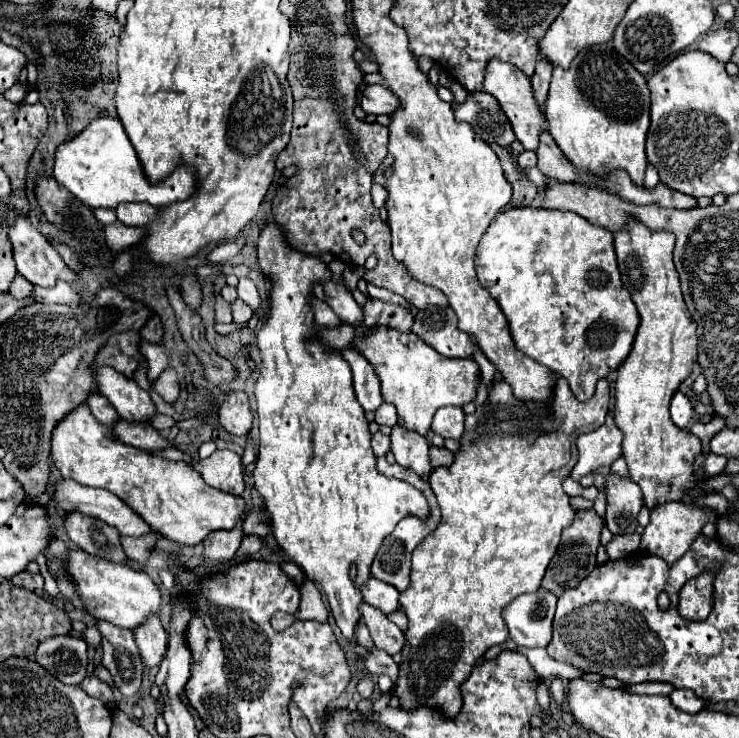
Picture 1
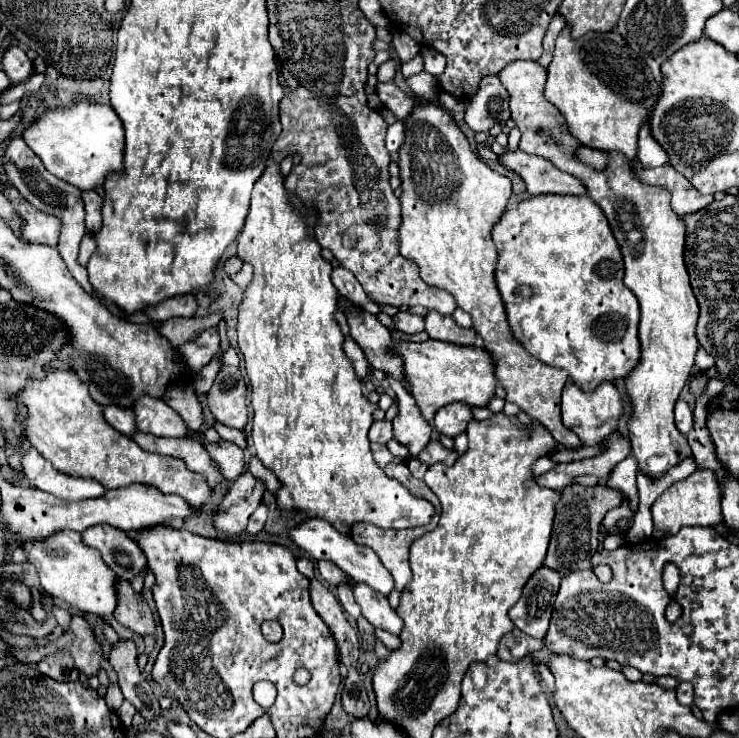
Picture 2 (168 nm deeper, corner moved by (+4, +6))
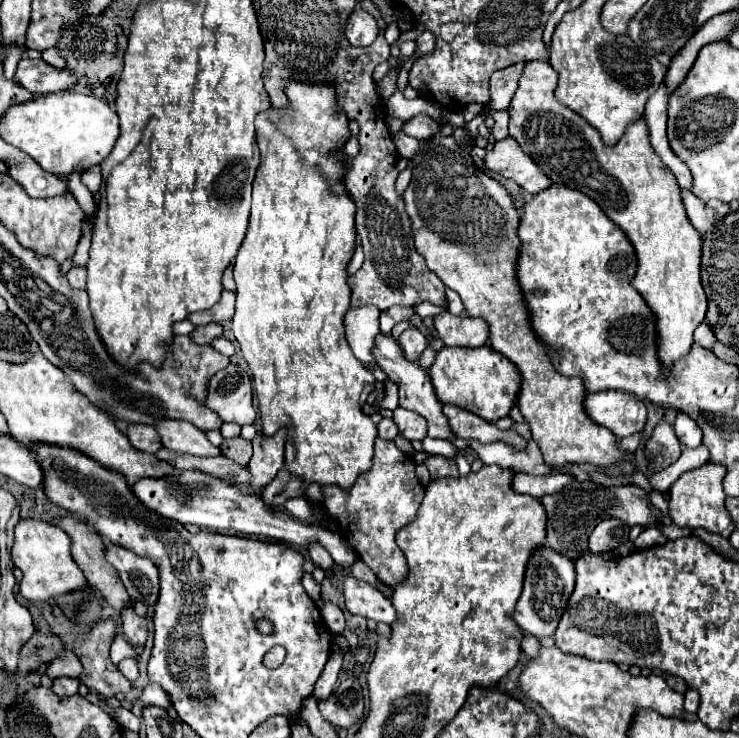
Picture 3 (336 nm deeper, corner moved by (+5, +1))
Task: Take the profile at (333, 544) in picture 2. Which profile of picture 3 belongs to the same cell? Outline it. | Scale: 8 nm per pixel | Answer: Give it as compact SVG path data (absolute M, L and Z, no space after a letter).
M182 471L178 477L160 477L160 479L140 479L138 483L132 485L132 491L136 497L152 511L156 511L162 517L170 517L178 523L194 523L200 529L210 529L210 531L228 531L236 529L238 533L246 535L256 535L256 537L268 537L276 541L284 541L290 545L298 547L308 547L308 543L318 541L322 543L328 553L332 555L334 563L340 567L350 567L356 561L356 553L352 545L348 545L346 537L342 537L336 531L326 531L308 523L302 523L288 513L276 511L268 505L264 505L260 495L254 493L242 493L236 485L228 481L220 481L218 477L212 477L208 473L196 471Z

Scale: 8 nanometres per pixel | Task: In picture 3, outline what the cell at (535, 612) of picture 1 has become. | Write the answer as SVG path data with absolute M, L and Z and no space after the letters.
M548 545L534 549L526 565L524 589L516 603L516 611L514 611L514 621L518 623L518 627L538 639L554 635L558 621L568 605L568 597L572 595L574 585L576 585L574 561L568 561L568 557L560 557L560 553L552 553Z

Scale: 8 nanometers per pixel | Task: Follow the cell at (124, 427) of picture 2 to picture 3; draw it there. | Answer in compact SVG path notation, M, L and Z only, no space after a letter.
M128 423L126 425L126 435L130 439L130 443L144 451L144 453L156 453L158 449L162 449L160 445L160 437L156 437L156 429L150 425L138 425L138 423Z

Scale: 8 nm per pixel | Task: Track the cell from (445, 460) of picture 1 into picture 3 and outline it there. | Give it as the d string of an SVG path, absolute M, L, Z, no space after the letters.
M432 455L432 457L428 457L428 459L424 461L424 465L430 469L430 477L432 477L432 479L442 479L442 477L460 477L454 459L448 459L448 457Z

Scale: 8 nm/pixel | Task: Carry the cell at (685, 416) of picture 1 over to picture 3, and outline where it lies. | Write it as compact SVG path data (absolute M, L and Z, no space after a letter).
M684 413L678 415L674 423L674 431L684 447L698 447L702 443L702 429L696 425L694 419L690 419Z

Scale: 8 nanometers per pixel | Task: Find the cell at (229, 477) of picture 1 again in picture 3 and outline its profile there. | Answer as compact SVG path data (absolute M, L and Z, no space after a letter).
M244 437L226 439L220 449L222 449L224 457L230 457L232 461L236 461L240 465L248 465L248 461L252 457L252 443L246 441Z

